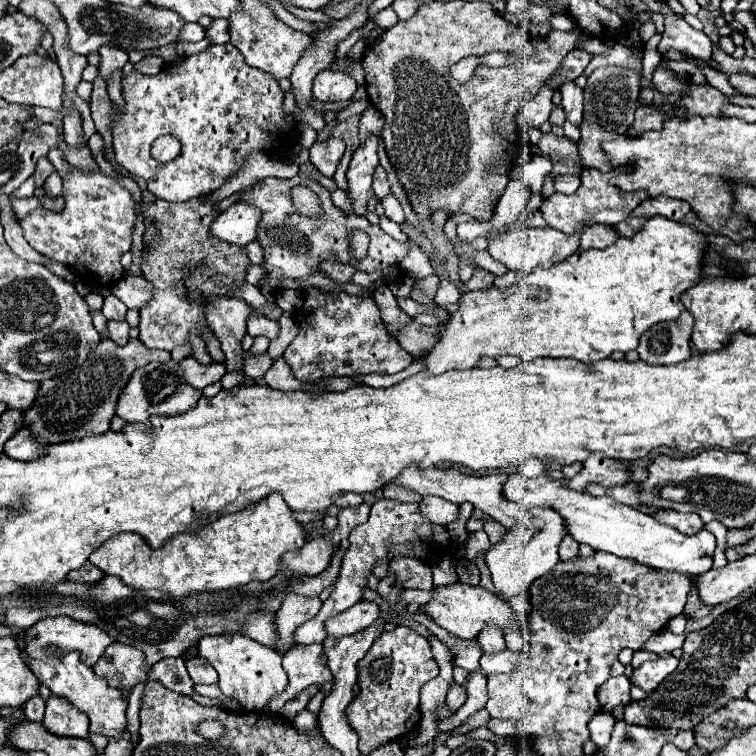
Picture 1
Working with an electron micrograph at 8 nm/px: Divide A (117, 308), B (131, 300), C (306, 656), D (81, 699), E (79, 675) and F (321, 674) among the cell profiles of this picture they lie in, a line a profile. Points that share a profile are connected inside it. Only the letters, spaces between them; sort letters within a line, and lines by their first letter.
A
B
C F
D E

